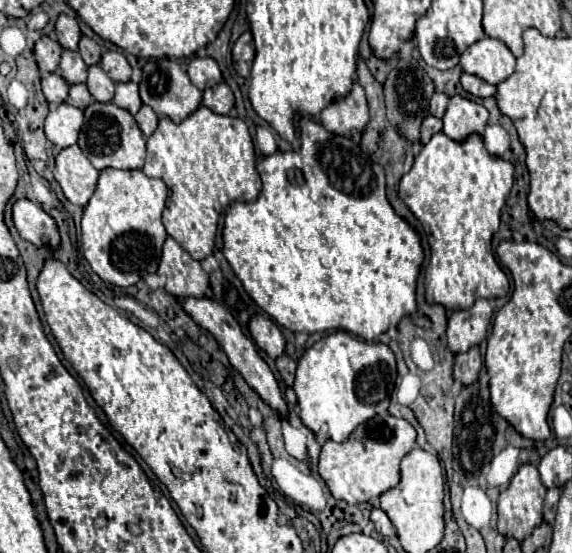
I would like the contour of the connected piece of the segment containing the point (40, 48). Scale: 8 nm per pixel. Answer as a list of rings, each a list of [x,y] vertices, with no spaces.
[[[41,36],[37,42],[35,42],[35,60],[37,60],[37,66],[41,70],[41,74],[47,74],[47,72],[55,72],[59,68],[59,60],[61,60],[61,44],[49,36]]]

